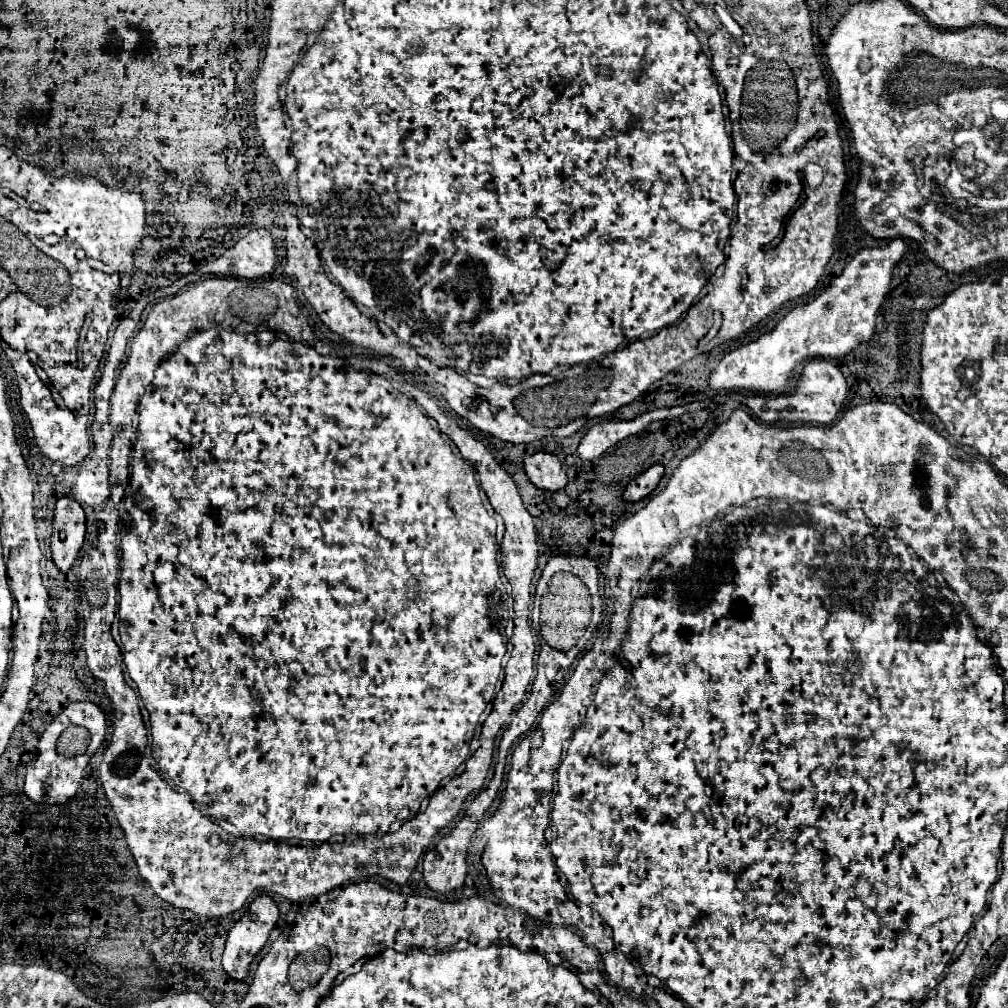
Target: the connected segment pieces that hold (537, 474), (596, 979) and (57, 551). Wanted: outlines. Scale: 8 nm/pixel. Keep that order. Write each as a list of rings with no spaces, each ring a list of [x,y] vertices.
[[[535,452],[533,456],[525,458],[525,472],[529,480],[541,490],[561,490],[567,484],[567,474],[561,468],[557,456],[549,452]]]
[[[598,971],[578,973],[580,982],[589,990],[595,990],[598,988],[599,983],[602,981],[602,975]]]
[[[59,498],[55,504],[55,518],[53,518],[53,536],[51,536],[51,550],[53,562],[61,572],[67,572],[85,538],[85,512],[79,502],[73,498]]]

